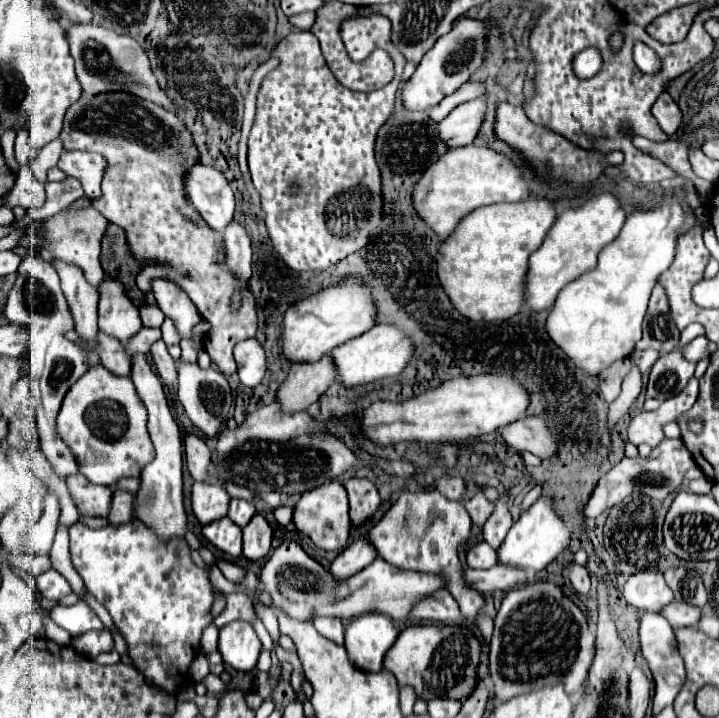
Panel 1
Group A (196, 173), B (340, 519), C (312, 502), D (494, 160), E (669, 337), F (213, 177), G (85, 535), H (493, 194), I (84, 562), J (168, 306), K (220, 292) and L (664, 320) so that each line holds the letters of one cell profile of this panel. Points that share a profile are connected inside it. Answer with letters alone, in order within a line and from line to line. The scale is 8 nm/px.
A F
B C
D H
E L
G I
J
K

